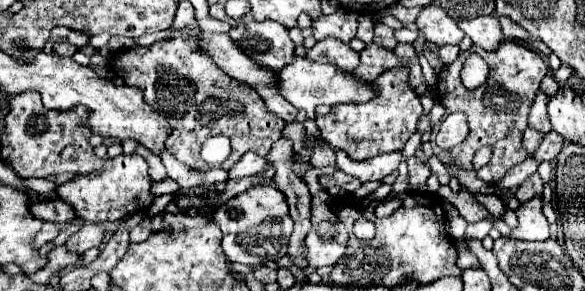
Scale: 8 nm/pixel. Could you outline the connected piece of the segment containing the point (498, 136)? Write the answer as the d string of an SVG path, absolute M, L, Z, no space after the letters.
M503 41L499 45L499 49L493 51L493 53L487 53L479 47L471 47L469 53L477 53L489 65L487 81L481 87L471 91L471 89L463 87L463 83L461 83L459 73L463 69L465 59L467 59L467 51L459 53L455 63L443 67L443 71L439 73L439 79L437 79L437 95L439 95L441 105L445 107L447 115L455 113L455 111L463 111L467 115L469 135L463 143L459 143L457 147L453 147L449 151L439 149L433 143L433 139L431 139L431 145L433 145L433 151L443 165L457 165L465 171L473 169L471 159L473 159L475 151L481 145L491 145L493 147L493 159L491 159L489 165L485 165L477 171L477 177L485 183L495 183L513 165L517 165L517 163L521 163L529 157L527 149L521 143L523 141L523 129L527 127L529 109L531 109L533 99L539 91L541 79L547 75L549 67L545 65L545 61L537 53L531 53L531 49L527 49L527 47L523 47L521 43L515 43L515 41Z

